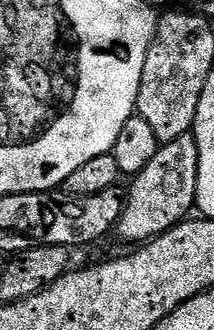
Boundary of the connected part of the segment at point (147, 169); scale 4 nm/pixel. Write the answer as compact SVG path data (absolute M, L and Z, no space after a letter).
M191 132L161 144L153 159L131 181L118 221L118 235L131 245L138 245L166 233L195 208L197 143Z

